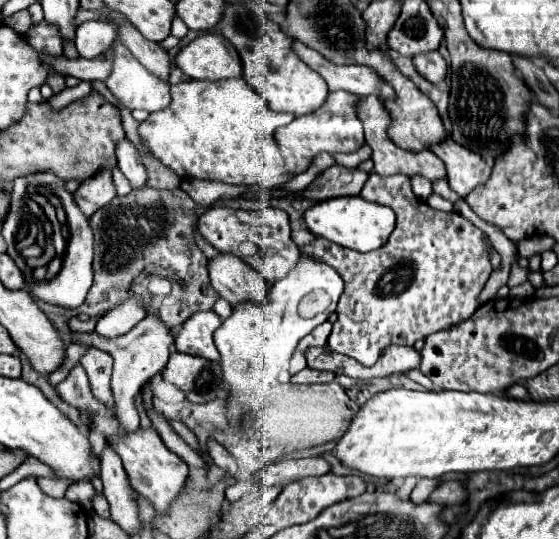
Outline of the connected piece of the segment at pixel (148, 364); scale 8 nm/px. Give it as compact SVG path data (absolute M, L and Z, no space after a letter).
M149 316L149 318L143 318L127 334L117 336L117 338L105 338L95 332L71 332L71 336L75 336L85 346L105 350L115 358L113 378L111 378L111 390L113 390L113 398L115 398L115 406L113 406L115 416L117 416L123 432L135 432L139 428L139 410L135 406L135 396L141 392L143 384L153 374L157 374L159 370L165 368L167 358L169 358L169 346L173 344L171 332L167 328L163 328L163 322L157 316Z

